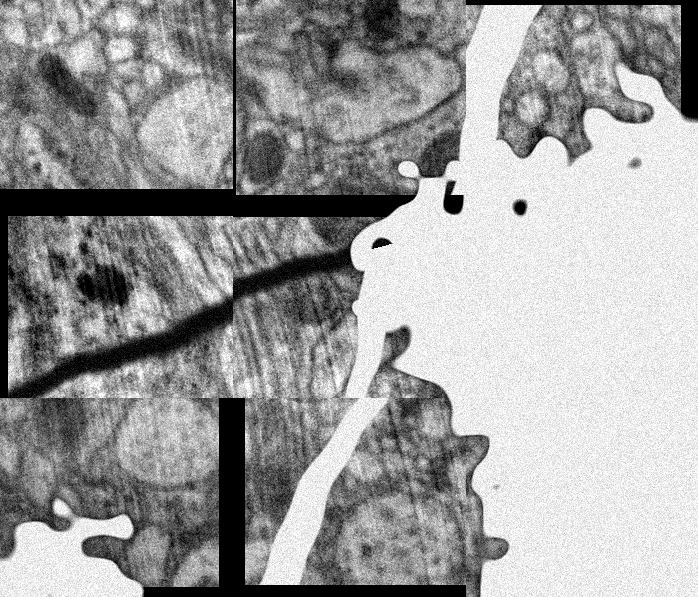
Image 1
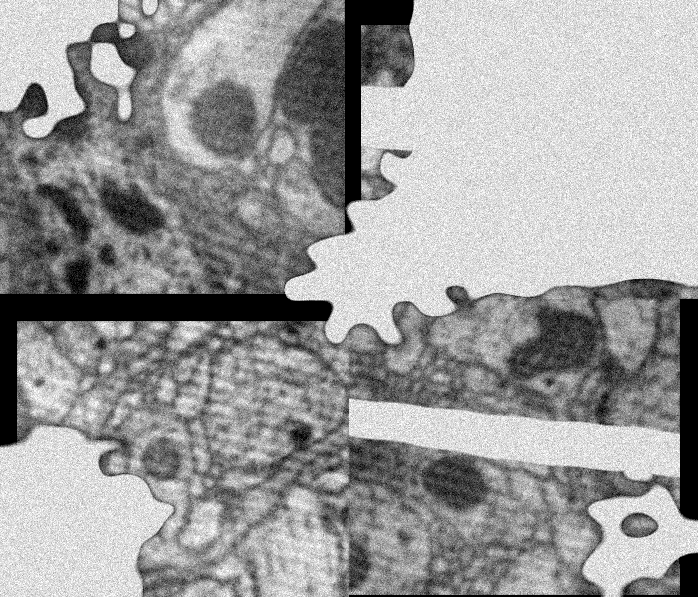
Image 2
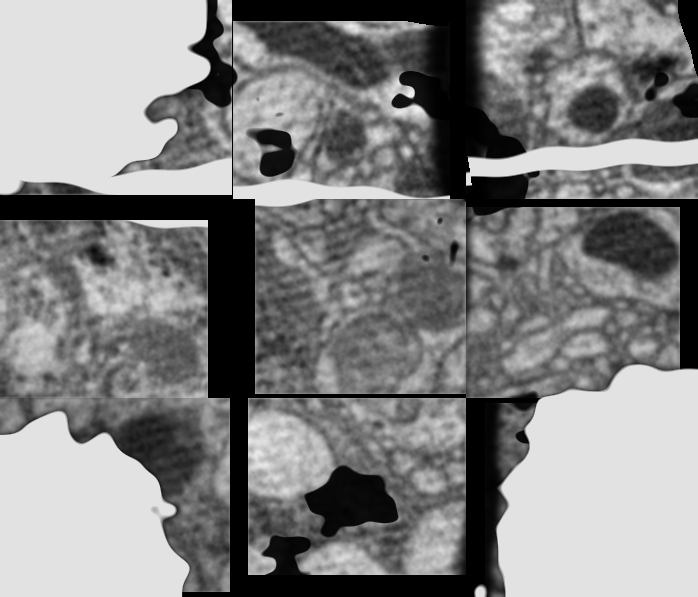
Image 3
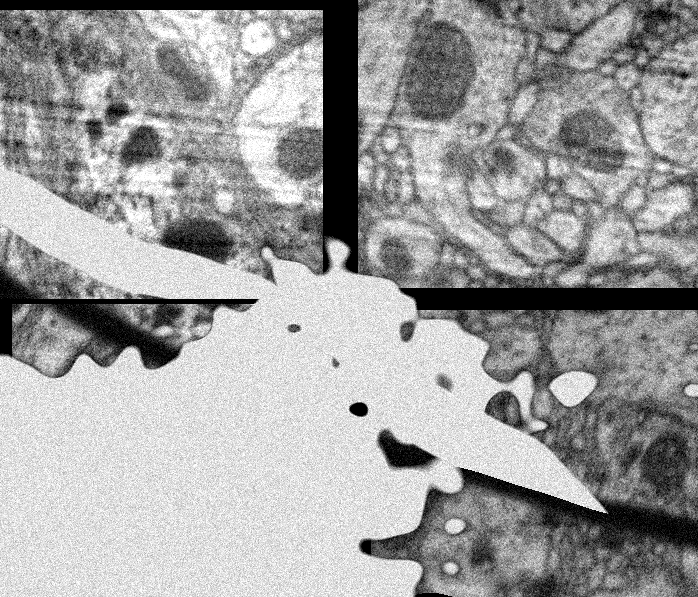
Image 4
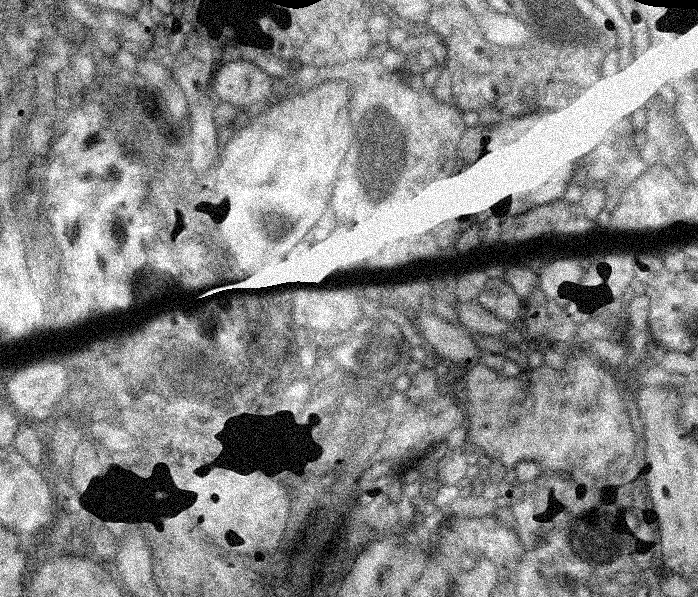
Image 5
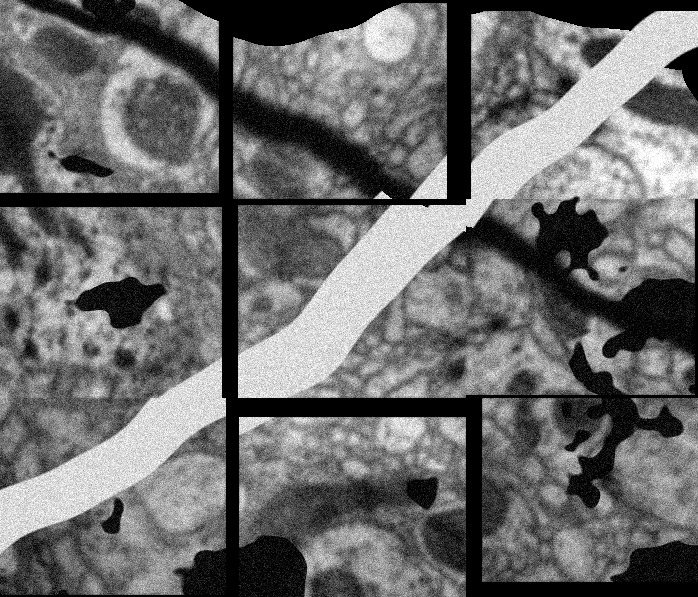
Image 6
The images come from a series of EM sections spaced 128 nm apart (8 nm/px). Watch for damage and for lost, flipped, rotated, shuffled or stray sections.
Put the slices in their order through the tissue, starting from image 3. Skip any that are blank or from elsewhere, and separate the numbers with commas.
3, 1, 5, 4, 2, 6

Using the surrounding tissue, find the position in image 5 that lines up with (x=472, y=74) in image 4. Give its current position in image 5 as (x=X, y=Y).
(x=407, y=167)

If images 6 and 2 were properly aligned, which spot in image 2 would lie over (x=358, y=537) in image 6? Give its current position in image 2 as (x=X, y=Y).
(x=360, y=491)

